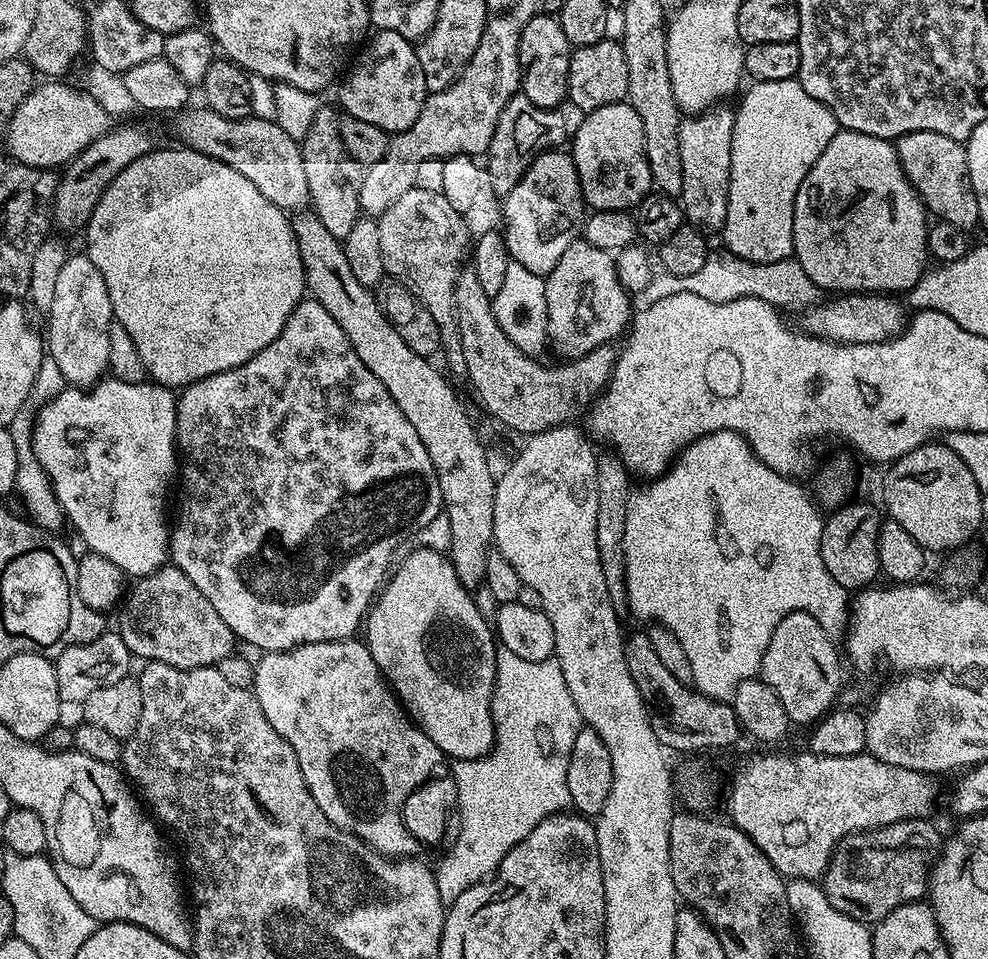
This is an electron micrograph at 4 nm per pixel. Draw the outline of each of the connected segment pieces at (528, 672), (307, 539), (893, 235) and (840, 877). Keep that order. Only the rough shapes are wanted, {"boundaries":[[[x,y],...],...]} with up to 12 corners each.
{"boundaries":[[[500,648],[496,743],[457,760],[457,900],[572,802],[582,721],[555,658]],[[326,306],[176,401],[168,555],[261,653],[355,637],[444,506]],[[838,130],[792,251],[825,293],[904,294],[929,213],[895,143]],[[930,821],[852,832],[822,877],[830,905],[875,926],[923,901]]]}

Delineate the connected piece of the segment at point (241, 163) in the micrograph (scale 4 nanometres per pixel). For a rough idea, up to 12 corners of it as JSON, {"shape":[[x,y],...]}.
{"shape":[[174,116],[177,141],[274,206],[309,207],[300,145],[275,119]]}

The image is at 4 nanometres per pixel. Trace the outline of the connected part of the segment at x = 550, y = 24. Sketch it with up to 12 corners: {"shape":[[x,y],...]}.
{"shape":[[555,15],[520,39],[520,92],[534,106],[568,100],[572,49]]}

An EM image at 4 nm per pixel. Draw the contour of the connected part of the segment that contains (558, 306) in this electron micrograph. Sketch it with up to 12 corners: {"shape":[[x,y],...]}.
{"shape":[[578,238],[546,277],[548,344],[565,361],[634,316],[617,257]]}

